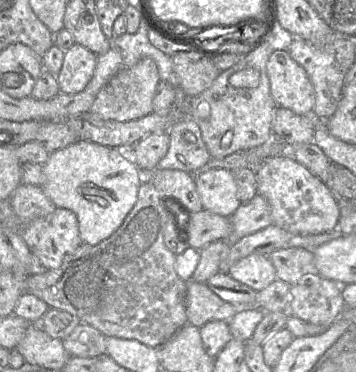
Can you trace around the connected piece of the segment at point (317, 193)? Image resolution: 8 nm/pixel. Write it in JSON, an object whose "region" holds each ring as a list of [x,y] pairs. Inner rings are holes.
{"region":[[[278,155],[255,168],[258,194],[269,203],[273,224],[296,235],[337,230],[339,204],[334,193],[311,171],[290,155]]]}

